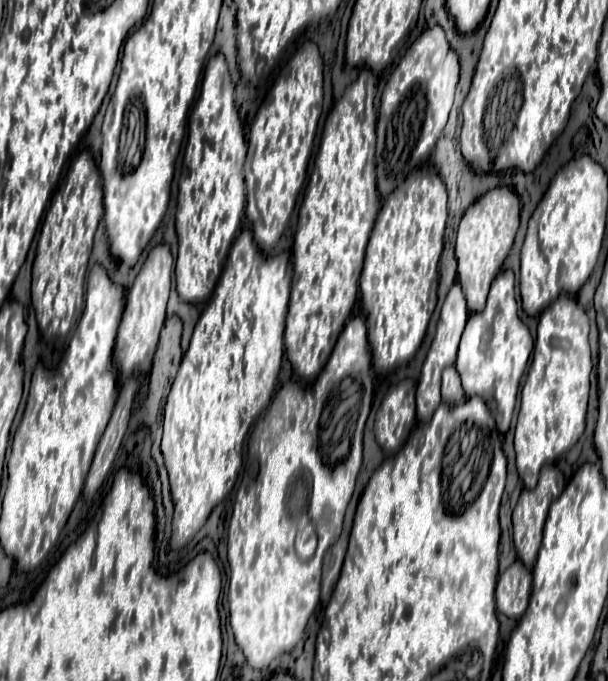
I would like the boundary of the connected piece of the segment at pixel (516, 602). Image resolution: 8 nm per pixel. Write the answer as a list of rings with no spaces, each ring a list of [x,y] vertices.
[[[514,561],[498,579],[496,587],[496,609],[512,619],[520,619],[530,599],[530,573],[522,561]]]

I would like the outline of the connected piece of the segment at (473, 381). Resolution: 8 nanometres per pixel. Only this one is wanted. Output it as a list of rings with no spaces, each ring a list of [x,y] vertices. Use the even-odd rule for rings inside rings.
[[[510,269],[502,271],[490,287],[486,309],[482,313],[470,315],[456,359],[456,369],[460,373],[466,397],[482,397],[488,403],[500,433],[506,433],[510,427],[520,379],[528,367],[532,349],[532,335],[518,317],[518,305],[514,297],[514,273]],[[484,343],[488,343],[488,349],[484,349]]]

